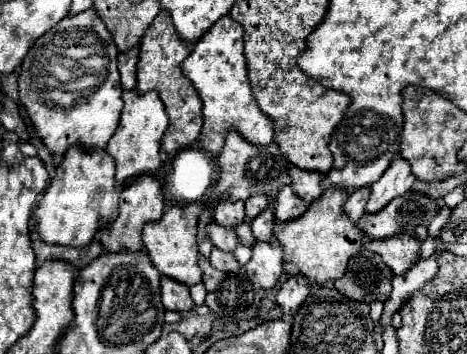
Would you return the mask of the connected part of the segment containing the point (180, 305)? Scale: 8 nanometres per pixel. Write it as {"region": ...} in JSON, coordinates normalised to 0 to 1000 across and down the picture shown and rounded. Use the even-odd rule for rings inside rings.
{"region":[[[347,782],[343,794],[343,828],[347,828],[347,856],[364,879],[394,879],[407,884],[415,873],[415,850],[407,839],[403,811],[385,794],[368,794],[360,782]]]}

